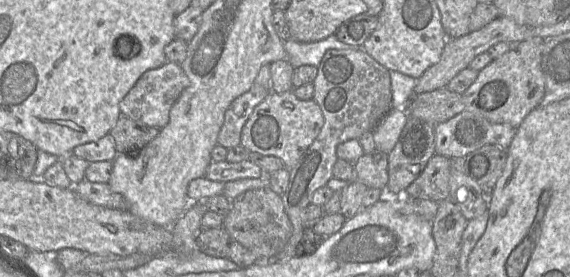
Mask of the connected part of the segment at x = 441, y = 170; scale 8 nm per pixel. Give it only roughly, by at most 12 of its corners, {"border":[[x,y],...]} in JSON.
{"border":[[434,154],[405,196],[450,197],[452,159]]}

